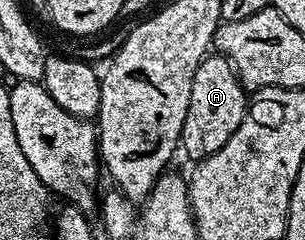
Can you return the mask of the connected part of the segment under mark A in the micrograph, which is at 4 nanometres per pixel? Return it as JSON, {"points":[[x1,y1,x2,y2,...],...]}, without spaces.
{"points":[[207,56,202,59,192,80,192,100,188,100,188,116,184,116,180,143,181,153,186,153,191,163,203,162,208,156,220,152,228,140,232,140,232,132,236,132,236,128,240,128,240,124,248,118,246,97,248,91,227,58]]}

